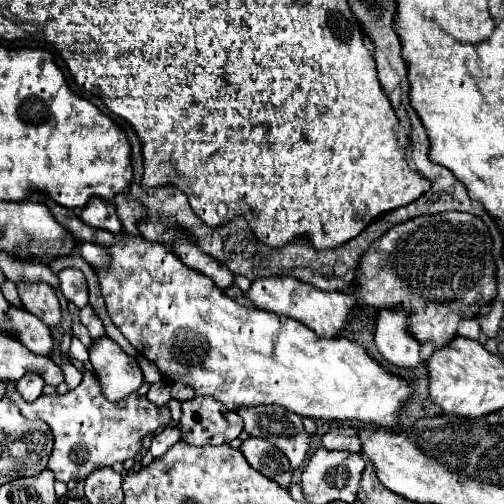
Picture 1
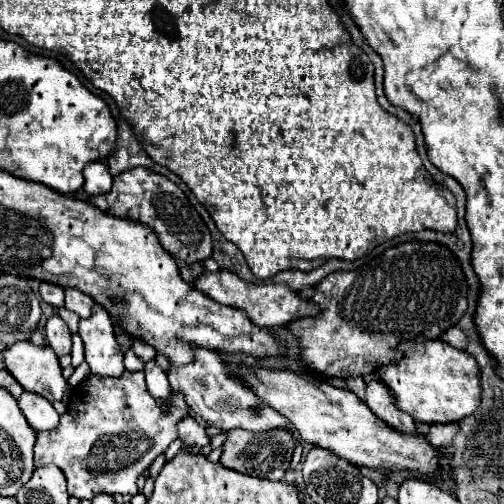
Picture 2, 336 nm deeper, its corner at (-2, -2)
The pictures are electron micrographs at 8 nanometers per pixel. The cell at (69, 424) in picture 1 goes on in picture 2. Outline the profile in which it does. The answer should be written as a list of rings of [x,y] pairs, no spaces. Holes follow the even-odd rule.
[[[124,371],[122,377],[100,377],[90,375],[74,393],[68,403],[68,411],[62,415],[56,429],[40,431],[34,445],[34,465],[44,467],[48,463],[58,465],[68,479],[68,493],[78,499],[92,499],[96,493],[122,493],[136,495],[136,477],[144,473],[156,455],[164,453],[168,445],[178,437],[176,425],[188,415],[188,405],[182,395],[174,393],[168,405],[168,413],[162,413],[160,405],[148,395],[144,383],[144,371]]]

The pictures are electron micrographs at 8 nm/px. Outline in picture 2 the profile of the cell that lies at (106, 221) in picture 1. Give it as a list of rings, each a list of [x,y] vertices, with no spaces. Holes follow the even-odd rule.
[[[96,161],[86,167],[86,183],[84,191],[88,195],[104,195],[112,189],[112,175],[108,171],[108,165],[102,161]]]

